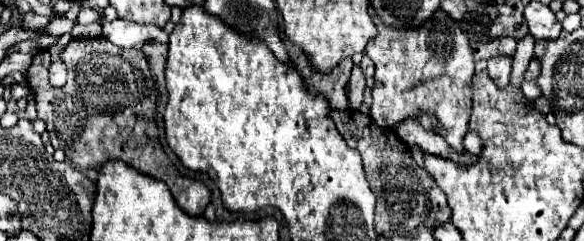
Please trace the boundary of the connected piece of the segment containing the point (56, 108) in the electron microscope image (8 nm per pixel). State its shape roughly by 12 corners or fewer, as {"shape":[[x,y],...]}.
{"shape":[[101,37],[35,53],[27,85],[51,145],[79,169],[121,159],[185,213],[211,201],[155,125],[143,53]]}

